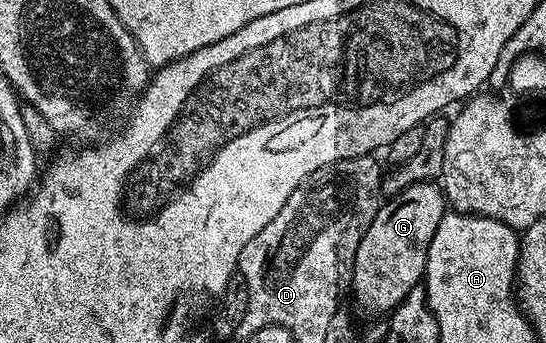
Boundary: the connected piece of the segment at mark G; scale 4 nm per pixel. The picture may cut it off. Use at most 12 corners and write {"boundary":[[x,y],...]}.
{"boundary":[[436,183],[375,214],[351,296],[388,314],[422,283],[447,211]]}

